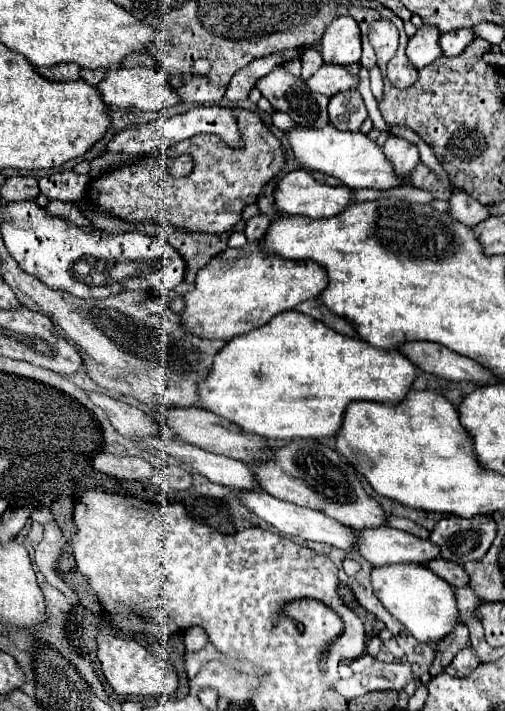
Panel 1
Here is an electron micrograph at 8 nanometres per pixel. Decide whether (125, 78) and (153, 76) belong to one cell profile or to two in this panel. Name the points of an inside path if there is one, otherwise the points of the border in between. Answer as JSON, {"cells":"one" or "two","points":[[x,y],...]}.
{"cells":"one","points":[[139,84]]}

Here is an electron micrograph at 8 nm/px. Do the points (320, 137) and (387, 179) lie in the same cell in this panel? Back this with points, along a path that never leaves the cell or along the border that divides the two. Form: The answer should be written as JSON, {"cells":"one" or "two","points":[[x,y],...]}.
{"cells":"one","points":[[355,177],[378,175]]}

